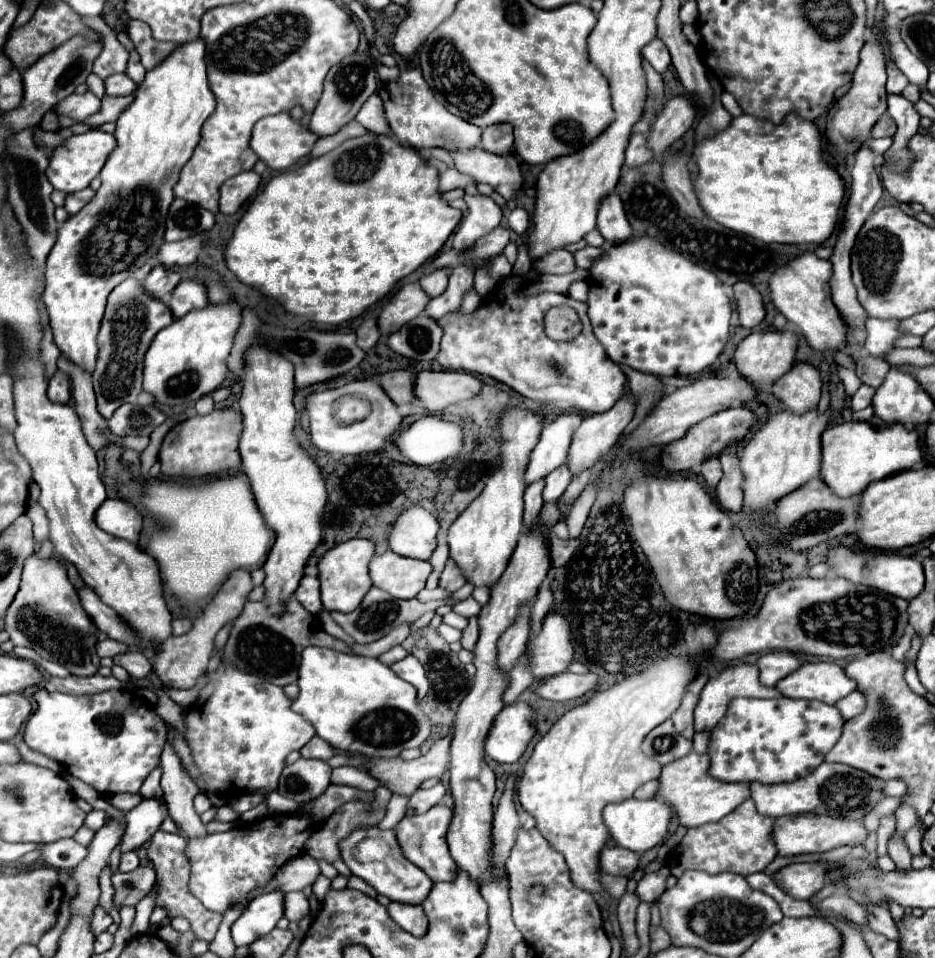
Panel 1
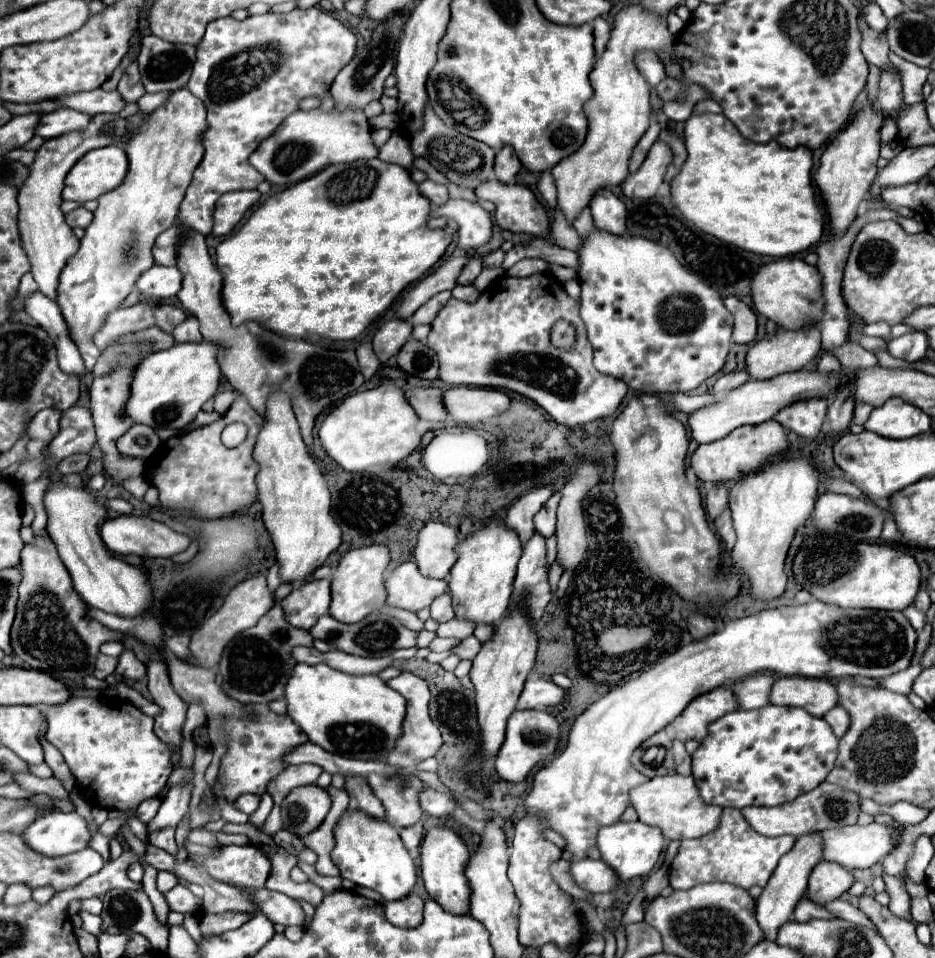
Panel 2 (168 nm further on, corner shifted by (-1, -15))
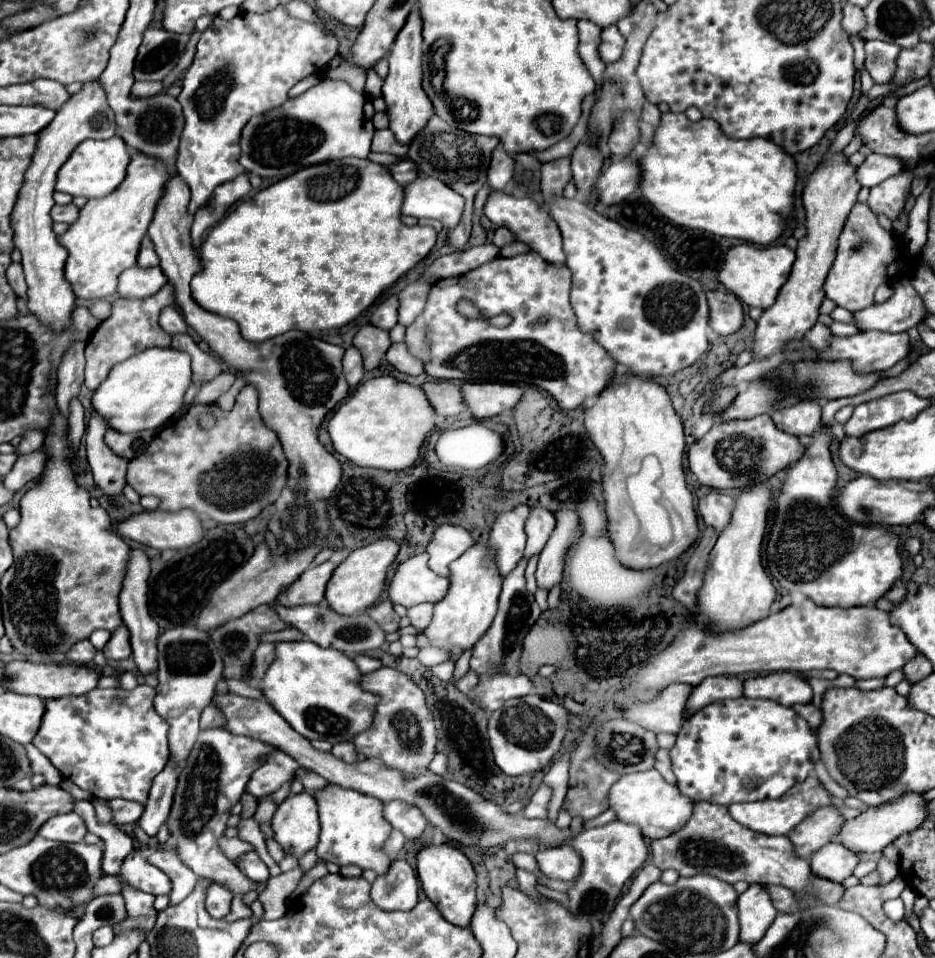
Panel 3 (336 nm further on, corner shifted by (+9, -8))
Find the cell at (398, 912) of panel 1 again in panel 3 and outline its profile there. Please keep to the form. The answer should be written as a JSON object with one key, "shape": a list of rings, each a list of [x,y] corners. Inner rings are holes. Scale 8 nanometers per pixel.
{"shape":[[[393,859],[387,873],[379,875],[371,887],[373,903],[383,911],[409,911],[417,905],[419,879],[403,859]]]}

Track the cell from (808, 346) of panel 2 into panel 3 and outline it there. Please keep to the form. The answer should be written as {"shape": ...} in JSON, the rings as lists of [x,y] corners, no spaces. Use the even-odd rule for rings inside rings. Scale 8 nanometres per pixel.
{"shape":[[[841,153],[829,155],[823,161],[823,165],[811,173],[803,191],[807,235],[797,245],[797,259],[793,263],[787,283],[781,287],[771,309],[765,309],[757,321],[753,345],[755,355],[767,357],[779,351],[781,345],[785,345],[789,339],[803,339],[807,329],[811,329],[811,325],[817,323],[819,307],[825,299],[823,283],[835,259],[835,241],[843,231],[843,221],[847,219],[847,213],[853,209],[857,201],[859,189],[861,185],[859,181],[855,181],[855,167],[849,165],[847,157],[843,157]]]}

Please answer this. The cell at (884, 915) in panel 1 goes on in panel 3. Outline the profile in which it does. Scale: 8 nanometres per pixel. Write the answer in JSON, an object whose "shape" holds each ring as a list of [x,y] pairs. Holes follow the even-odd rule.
{"shape":[[[695,803],[693,815],[685,827],[669,837],[651,841],[651,855],[659,869],[675,869],[681,877],[705,873],[731,885],[737,881],[747,881],[761,885],[783,885],[791,891],[811,891],[809,861],[795,855],[795,847],[789,837],[755,833],[735,823],[735,819],[727,813],[727,807],[715,803]]]}

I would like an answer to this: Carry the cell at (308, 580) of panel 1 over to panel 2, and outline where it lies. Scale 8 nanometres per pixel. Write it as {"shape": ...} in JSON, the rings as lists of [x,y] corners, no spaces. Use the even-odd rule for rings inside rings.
{"shape":[[[329,578],[305,582],[295,588],[285,600],[281,600],[281,608],[285,612],[285,620],[297,628],[311,630],[317,620],[329,610]]]}

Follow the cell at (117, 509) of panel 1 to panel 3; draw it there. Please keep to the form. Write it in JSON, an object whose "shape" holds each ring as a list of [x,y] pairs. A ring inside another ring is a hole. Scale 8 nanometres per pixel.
{"shape":[[[179,509],[179,511],[143,511],[139,515],[133,515],[129,517],[127,521],[119,523],[115,527],[115,531],[121,535],[121,537],[127,537],[135,543],[141,543],[145,547],[153,547],[153,549],[187,549],[195,543],[199,543],[203,539],[203,527],[201,527],[201,521],[197,517],[195,511],[191,509]]]}

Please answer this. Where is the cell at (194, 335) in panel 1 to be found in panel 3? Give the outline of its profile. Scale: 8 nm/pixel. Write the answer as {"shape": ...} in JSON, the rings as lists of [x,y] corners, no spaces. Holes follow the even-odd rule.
{"shape":[[[147,349],[131,359],[117,363],[107,379],[95,389],[91,407],[101,415],[109,429],[137,433],[157,429],[169,421],[183,405],[183,395],[191,385],[191,357],[175,349]]]}

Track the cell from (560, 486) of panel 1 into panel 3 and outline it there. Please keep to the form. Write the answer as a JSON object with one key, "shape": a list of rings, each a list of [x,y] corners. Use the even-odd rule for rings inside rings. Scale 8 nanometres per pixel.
{"shape":[[[533,509],[527,519],[527,547],[525,547],[525,559],[531,559],[533,555],[539,555],[545,543],[549,541],[551,533],[555,529],[555,515],[547,509]]]}

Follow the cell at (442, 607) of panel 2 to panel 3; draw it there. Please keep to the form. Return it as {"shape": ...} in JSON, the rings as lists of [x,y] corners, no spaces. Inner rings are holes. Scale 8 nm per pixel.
{"shape":[[[423,603],[423,605],[415,605],[407,611],[407,617],[411,619],[411,625],[419,631],[423,631],[433,617],[433,605],[431,603]]]}

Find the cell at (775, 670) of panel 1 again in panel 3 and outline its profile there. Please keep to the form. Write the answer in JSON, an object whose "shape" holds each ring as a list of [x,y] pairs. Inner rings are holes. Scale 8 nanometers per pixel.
{"shape":[[[707,677],[703,683],[693,687],[685,711],[693,715],[713,701],[735,699],[741,695],[743,695],[743,681],[739,677]]]}

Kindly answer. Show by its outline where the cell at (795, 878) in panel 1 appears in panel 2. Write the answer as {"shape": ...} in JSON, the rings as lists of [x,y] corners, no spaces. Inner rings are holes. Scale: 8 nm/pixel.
{"shape":[[[819,862],[809,876],[807,898],[819,906],[825,906],[831,900],[837,900],[843,892],[847,892],[851,884],[853,876],[847,868],[841,868],[839,864]]]}

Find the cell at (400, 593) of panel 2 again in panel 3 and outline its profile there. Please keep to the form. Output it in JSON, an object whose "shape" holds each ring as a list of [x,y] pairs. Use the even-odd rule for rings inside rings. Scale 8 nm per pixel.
{"shape":[[[421,553],[399,565],[391,585],[389,597],[393,603],[413,607],[419,603],[437,603],[447,595],[449,579],[435,575],[427,567],[429,555]]]}

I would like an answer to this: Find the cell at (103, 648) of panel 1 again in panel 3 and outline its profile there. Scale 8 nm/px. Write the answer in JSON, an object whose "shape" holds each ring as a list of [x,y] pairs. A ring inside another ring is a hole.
{"shape":[[[77,641],[69,651],[67,651],[67,659],[71,661],[71,663],[77,663],[77,665],[89,665],[89,663],[93,663],[93,655],[95,655],[95,647],[91,645],[91,641]]]}

